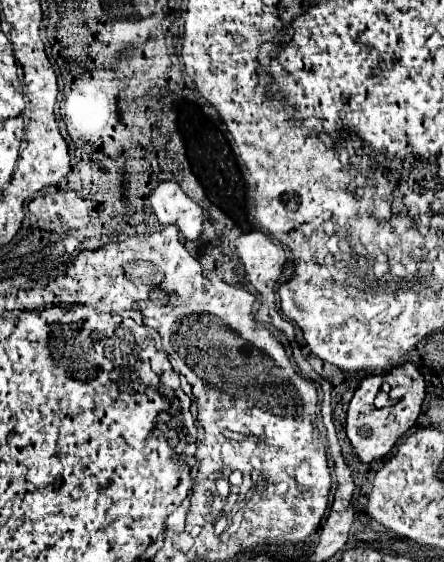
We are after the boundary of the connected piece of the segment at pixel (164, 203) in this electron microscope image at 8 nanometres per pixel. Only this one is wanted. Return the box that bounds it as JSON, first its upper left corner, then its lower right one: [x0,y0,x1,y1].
[147,180,203,241]

